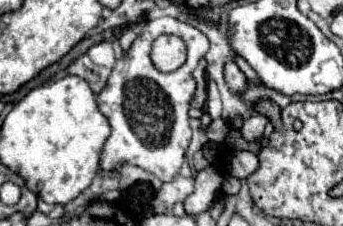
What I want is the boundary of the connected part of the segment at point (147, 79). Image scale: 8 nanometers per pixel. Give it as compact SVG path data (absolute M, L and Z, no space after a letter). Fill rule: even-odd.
M160 16L144 24L130 52L114 64L106 88L96 96L96 104L100 112L108 118L112 128L112 134L108 136L102 150L102 170L114 170L120 164L134 164L152 172L162 182L168 182L178 174L192 134L188 124L188 108L196 90L192 72L206 50L208 38L200 30L186 22L180 22L178 18ZM160 34L182 36L188 50L186 62L170 74L160 72L150 60L150 48Z

